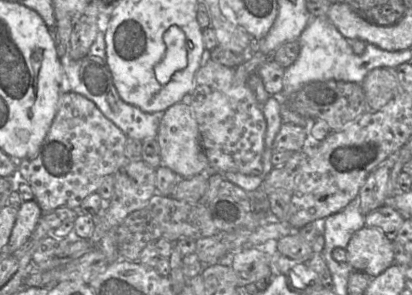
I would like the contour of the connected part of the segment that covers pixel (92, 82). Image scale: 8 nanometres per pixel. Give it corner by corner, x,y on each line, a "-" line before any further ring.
99,31
88,54
74,60
69,53
61,58
63,78
66,77
69,91
78,93
91,100
102,114
113,122
129,139
136,139
142,143
156,139
162,113
146,113
139,108
125,103
115,88
112,75
106,61
105,33

